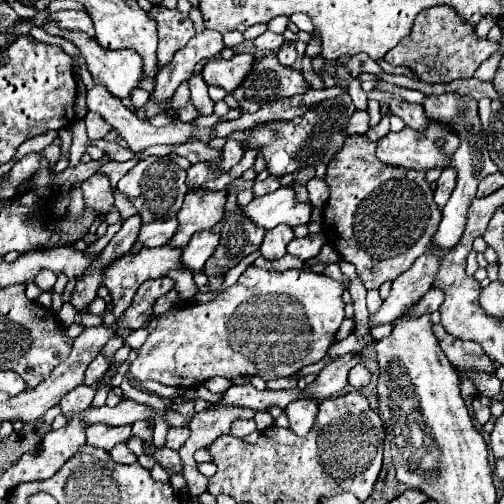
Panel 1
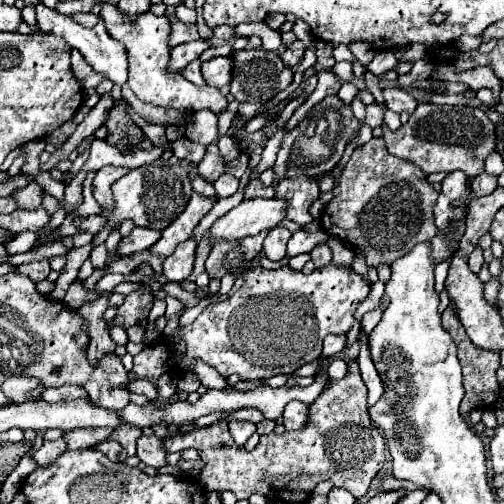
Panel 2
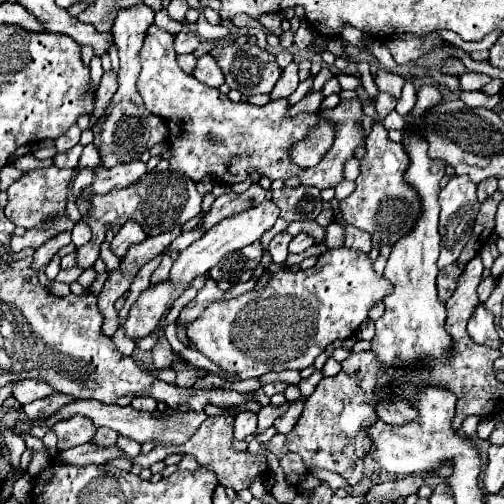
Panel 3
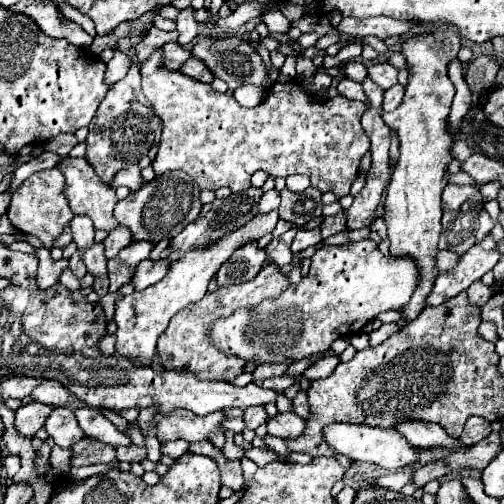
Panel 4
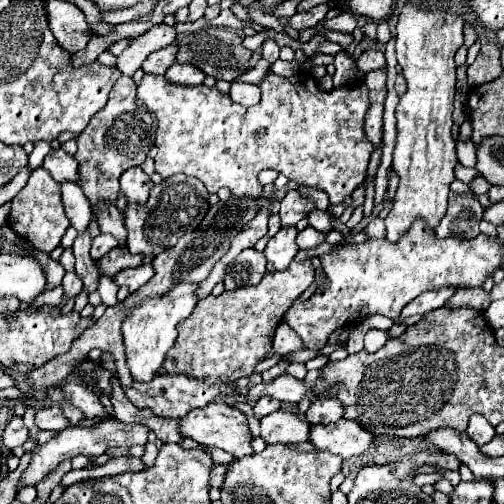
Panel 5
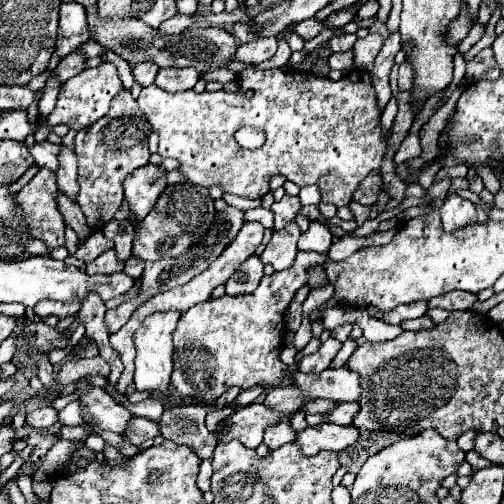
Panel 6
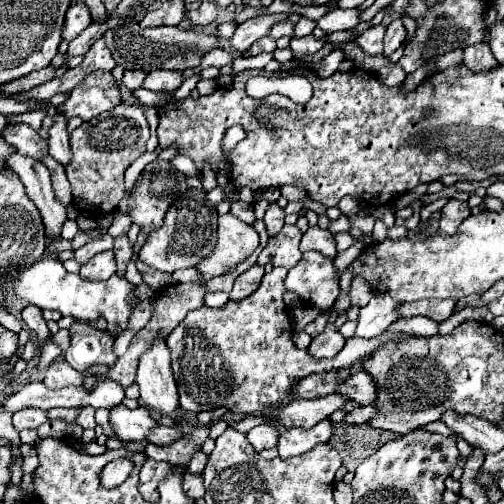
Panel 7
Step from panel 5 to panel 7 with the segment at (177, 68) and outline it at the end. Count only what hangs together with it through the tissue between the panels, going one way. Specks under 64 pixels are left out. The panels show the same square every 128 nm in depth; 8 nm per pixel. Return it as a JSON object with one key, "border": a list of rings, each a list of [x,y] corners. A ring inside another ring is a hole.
{"border":[[[152,70],[152,72],[148,72],[148,76],[144,78],[142,88],[154,90],[154,92],[158,92],[158,90],[170,92],[170,90],[176,90],[180,84],[182,84],[182,74],[180,74],[180,72]]]}

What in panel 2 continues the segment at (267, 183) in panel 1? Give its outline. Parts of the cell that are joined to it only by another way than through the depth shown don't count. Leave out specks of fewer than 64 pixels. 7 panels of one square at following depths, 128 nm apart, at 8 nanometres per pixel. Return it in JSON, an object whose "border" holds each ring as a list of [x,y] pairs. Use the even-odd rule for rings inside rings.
{"border":[[[252,178],[250,184],[244,190],[244,200],[252,200],[252,198],[272,198],[274,196],[274,188],[272,186],[264,186],[260,182],[260,178]]]}

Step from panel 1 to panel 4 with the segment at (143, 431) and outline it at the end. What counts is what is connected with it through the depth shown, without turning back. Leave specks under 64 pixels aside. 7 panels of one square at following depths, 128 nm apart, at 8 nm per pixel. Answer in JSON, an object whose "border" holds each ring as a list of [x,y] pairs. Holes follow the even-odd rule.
{"border":[[[84,438],[72,446],[72,458],[70,468],[80,466],[92,466],[92,464],[110,464],[116,460],[116,448],[98,442],[94,438]]]}

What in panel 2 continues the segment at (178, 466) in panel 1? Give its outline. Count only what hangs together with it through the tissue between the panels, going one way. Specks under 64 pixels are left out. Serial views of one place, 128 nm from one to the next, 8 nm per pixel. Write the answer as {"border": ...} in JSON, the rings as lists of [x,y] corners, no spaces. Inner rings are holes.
{"border":[[[140,436],[138,438],[138,458],[146,464],[146,466],[154,466],[154,468],[162,468],[166,466],[166,452],[162,448],[162,440],[158,436]]]}

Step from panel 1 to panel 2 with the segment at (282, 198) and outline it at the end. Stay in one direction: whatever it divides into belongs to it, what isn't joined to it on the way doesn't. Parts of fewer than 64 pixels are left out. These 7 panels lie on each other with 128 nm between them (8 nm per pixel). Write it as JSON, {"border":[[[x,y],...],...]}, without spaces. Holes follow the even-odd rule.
{"border":[[[280,198],[242,200],[214,222],[210,228],[210,240],[212,244],[220,240],[242,240],[244,236],[256,236],[262,230],[270,230],[284,218],[284,208],[284,200]]]}

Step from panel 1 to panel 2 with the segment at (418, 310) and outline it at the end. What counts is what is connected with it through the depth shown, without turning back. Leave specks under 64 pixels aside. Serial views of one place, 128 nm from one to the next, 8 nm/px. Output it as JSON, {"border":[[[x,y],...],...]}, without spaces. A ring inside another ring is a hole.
{"border":[[[454,250],[450,252],[450,256],[448,256],[446,260],[442,260],[442,262],[436,264],[436,270],[434,270],[434,274],[436,274],[436,292],[440,292],[440,290],[444,288],[444,280],[446,280],[448,266],[450,266],[450,262],[452,262],[452,256],[454,256]]]}

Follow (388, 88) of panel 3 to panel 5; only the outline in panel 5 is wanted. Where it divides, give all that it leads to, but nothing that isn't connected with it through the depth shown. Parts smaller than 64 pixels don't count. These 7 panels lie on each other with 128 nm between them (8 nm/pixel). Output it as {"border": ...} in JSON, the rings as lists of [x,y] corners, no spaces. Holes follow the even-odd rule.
{"border":[[[368,48],[368,50],[364,50],[364,52],[360,54],[360,58],[358,58],[358,70],[360,70],[362,74],[366,74],[366,72],[370,72],[370,70],[378,70],[378,68],[382,68],[384,64],[386,64],[384,52],[378,50],[378,48]]]}

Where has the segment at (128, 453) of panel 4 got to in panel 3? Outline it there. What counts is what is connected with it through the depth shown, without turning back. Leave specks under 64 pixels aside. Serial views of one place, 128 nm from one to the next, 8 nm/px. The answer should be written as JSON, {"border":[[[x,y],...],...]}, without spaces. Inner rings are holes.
{"border":[[[210,416],[198,428],[198,432],[186,443],[180,444],[180,446],[154,446],[150,454],[146,454],[146,456],[138,454],[138,456],[132,458],[132,462],[138,464],[138,466],[142,466],[142,468],[150,468],[154,462],[164,460],[168,454],[191,453],[198,460],[198,464],[204,464],[204,466],[208,466],[210,470],[216,472],[216,476],[218,476],[218,480],[220,480],[222,486],[232,488],[236,492],[244,490],[244,488],[250,486],[250,482],[252,482],[254,476],[260,476],[268,468],[268,464],[266,464],[264,456],[254,456],[250,452],[236,452],[232,448],[232,436],[234,436],[232,424],[234,424],[232,416]]]}

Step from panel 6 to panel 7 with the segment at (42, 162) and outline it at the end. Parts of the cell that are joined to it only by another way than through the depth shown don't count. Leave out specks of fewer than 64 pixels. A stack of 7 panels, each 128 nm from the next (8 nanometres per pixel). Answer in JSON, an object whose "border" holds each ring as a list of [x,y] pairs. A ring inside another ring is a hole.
{"border":[[[8,122],[2,132],[2,138],[8,144],[12,144],[20,154],[36,158],[36,160],[48,150],[46,140],[40,138],[38,132],[24,122]]]}

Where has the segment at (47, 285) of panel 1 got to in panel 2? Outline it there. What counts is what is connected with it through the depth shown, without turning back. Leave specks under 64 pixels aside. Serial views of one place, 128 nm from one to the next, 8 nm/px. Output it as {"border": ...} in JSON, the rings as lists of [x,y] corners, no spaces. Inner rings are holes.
{"border":[[[44,258],[44,260],[32,260],[32,262],[26,262],[26,264],[20,264],[14,268],[16,272],[24,272],[26,276],[30,276],[34,280],[34,284],[46,280],[48,272],[50,272],[50,262]]]}

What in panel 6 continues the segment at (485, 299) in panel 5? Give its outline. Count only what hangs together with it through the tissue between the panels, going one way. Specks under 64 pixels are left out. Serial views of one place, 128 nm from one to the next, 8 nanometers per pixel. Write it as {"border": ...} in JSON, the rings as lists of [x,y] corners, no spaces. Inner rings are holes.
{"border":[[[448,292],[444,296],[436,296],[432,300],[428,300],[428,310],[430,308],[444,308],[448,312],[454,312],[454,310],[470,310],[470,306],[476,302],[476,294],[470,294],[470,292]]]}

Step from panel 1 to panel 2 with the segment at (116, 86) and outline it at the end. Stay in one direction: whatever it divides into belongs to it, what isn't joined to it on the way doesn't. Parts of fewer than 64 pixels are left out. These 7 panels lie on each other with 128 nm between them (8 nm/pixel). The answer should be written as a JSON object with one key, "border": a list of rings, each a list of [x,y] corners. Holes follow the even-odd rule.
{"border":[[[44,2],[34,4],[34,10],[36,10],[38,26],[40,26],[42,32],[62,36],[72,48],[76,48],[76,50],[80,50],[80,52],[84,54],[84,58],[88,60],[88,64],[90,64],[96,72],[104,74],[108,80],[112,80],[112,82],[116,82],[116,84],[124,84],[124,82],[126,82],[126,76],[128,76],[126,48],[124,48],[124,44],[120,44],[118,40],[112,40],[112,36],[108,36],[108,30],[104,28],[104,20],[100,20],[94,28],[84,28],[84,26],[80,26],[78,22],[74,22],[70,16],[64,16],[64,14],[60,14],[58,10],[48,8]]]}

